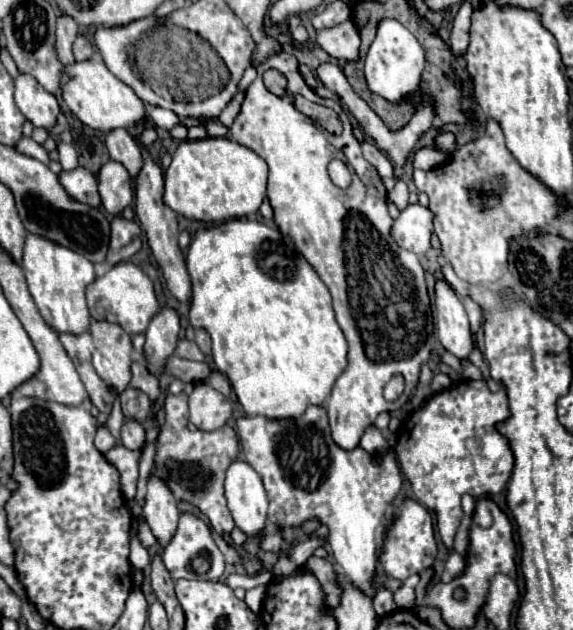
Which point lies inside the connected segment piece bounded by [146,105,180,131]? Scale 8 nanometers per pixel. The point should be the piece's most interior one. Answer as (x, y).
(160, 117)

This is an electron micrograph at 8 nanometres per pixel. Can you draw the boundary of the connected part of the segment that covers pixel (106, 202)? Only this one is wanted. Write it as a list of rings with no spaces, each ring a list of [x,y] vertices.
[[[110,159],[98,173],[98,191],[104,209],[118,215],[134,199],[134,179],[122,163]]]

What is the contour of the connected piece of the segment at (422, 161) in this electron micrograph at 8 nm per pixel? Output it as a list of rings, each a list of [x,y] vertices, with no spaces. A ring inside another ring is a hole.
[[[422,147],[412,157],[414,167],[416,169],[424,169],[424,171],[428,171],[432,167],[438,167],[438,165],[442,165],[446,161],[448,161],[448,155],[442,153],[442,151],[438,151],[438,149],[434,149],[434,147]]]

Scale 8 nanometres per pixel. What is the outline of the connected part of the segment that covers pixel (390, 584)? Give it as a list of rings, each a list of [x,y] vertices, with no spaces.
[[[380,565],[376,567],[376,573],[374,573],[374,579],[372,579],[372,585],[374,589],[390,589],[390,591],[396,591],[402,587],[402,581],[396,581],[392,577],[388,577],[386,573],[382,573]]]

